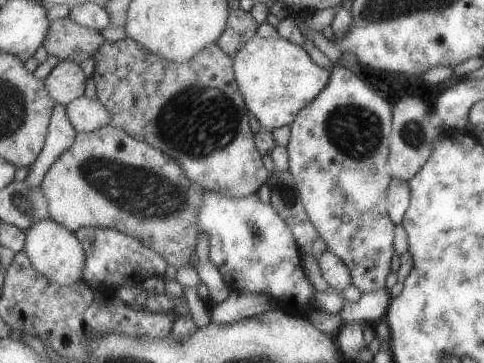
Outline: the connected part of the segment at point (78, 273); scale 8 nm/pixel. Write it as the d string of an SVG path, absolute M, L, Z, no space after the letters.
M53 219L36 221L26 232L26 245L24 253L28 255L32 267L47 277L50 281L58 285L72 285L72 283L82 282L82 271L84 271L84 261L86 253L78 237L63 225L56 223Z

